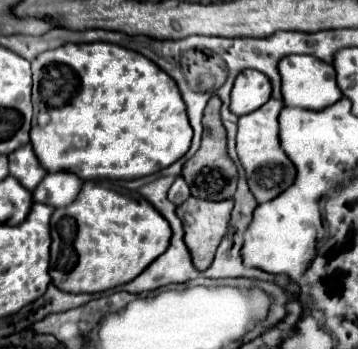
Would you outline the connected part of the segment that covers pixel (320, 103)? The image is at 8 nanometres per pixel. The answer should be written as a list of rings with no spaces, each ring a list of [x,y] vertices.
[[[292,54],[282,58],[278,64],[280,76],[282,76],[282,96],[286,106],[296,106],[296,108],[306,108],[306,110],[320,110],[326,108],[342,98],[342,92],[336,84],[336,70],[332,64],[322,62],[320,58],[314,56],[302,56],[302,54]]]

